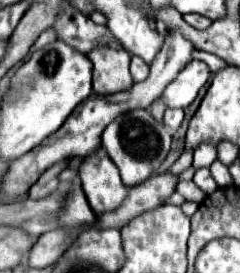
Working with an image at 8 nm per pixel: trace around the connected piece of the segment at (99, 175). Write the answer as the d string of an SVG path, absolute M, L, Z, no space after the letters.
M108 156L86 158L80 166L80 180L90 208L96 216L118 210L128 198L128 186Z

